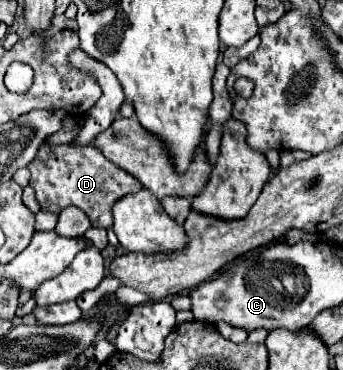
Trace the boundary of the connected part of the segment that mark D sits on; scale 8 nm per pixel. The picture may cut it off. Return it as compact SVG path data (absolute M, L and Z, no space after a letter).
M43 142L35 160L27 168L31 170L29 186L35 190L35 198L43 210L59 214L67 206L77 206L97 228L111 228L111 206L125 194L139 192L143 188L135 176L111 164L93 144L51 146Z

